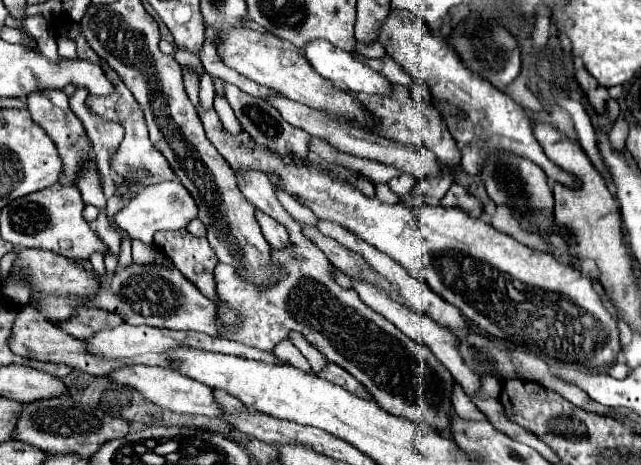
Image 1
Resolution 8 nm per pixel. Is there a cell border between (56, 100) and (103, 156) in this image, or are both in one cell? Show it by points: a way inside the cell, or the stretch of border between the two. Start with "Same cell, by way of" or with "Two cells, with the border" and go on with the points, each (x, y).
Two cells, with the border (70, 98), (70, 109), (83, 123), (85, 132), (90, 140), (92, 146), (91, 156)

